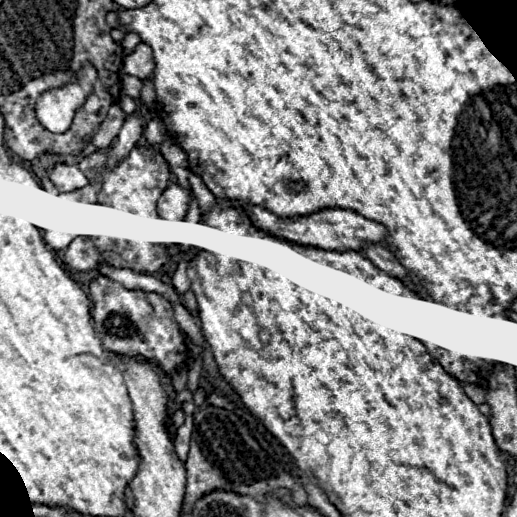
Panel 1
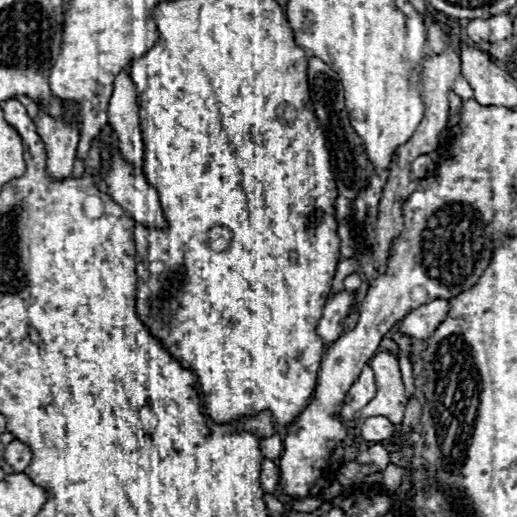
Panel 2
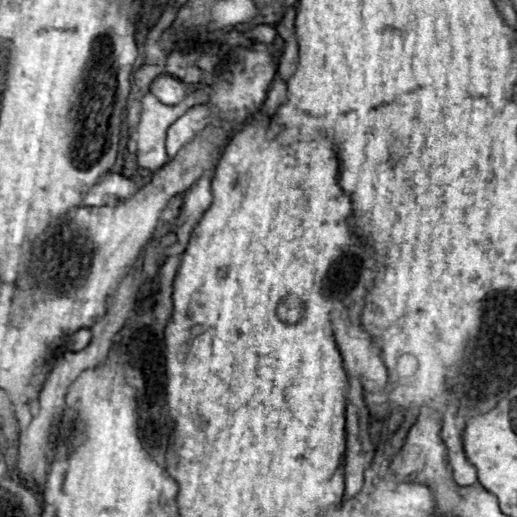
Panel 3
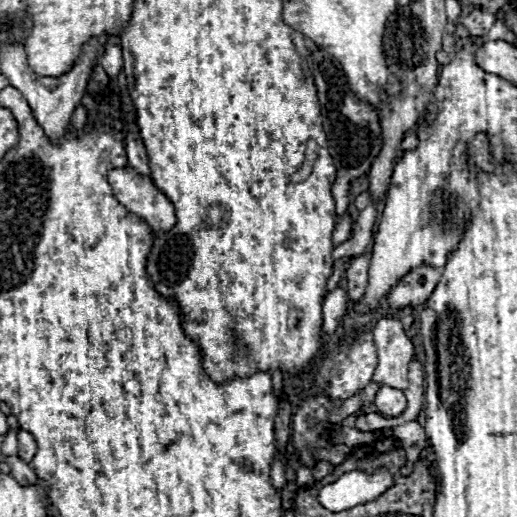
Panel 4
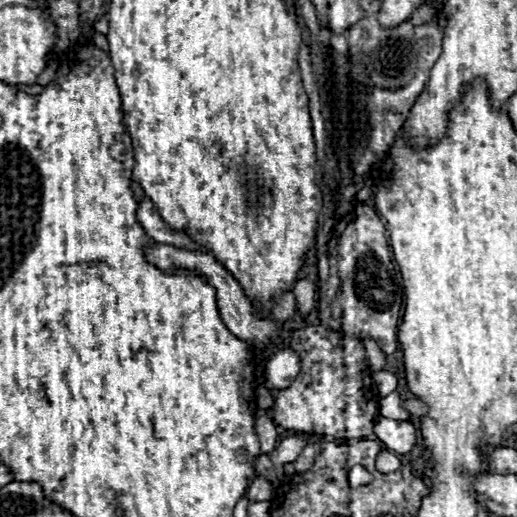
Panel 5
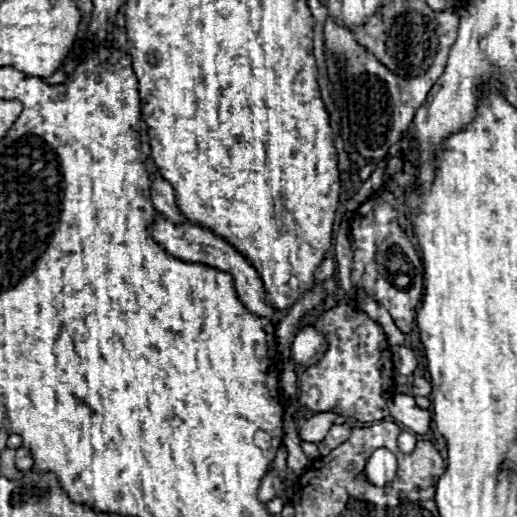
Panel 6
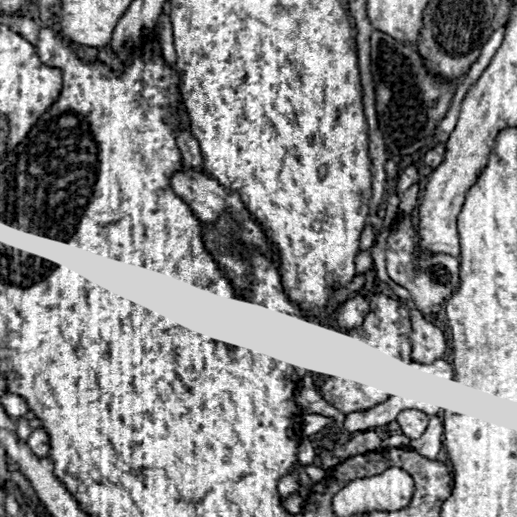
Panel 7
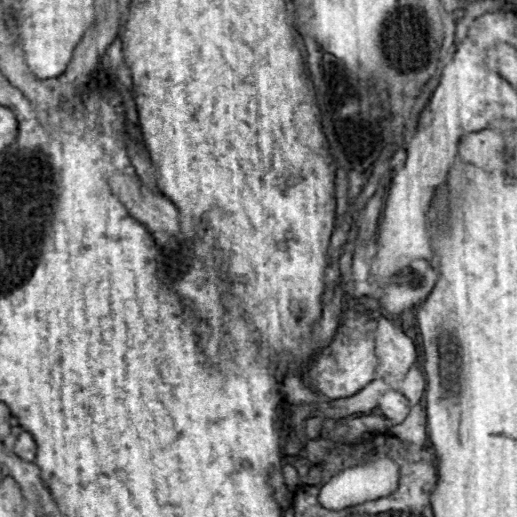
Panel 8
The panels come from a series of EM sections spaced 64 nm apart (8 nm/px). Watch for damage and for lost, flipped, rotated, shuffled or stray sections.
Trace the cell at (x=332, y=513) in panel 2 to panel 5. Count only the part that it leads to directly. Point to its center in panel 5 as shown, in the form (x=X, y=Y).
(x=358, y=477)

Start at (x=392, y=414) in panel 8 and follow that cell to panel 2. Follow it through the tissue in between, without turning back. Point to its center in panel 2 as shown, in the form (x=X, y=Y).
(x=376, y=429)

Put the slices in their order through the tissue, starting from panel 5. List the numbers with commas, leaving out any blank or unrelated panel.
5, 6, 1, 7, 8, 4, 3, 2

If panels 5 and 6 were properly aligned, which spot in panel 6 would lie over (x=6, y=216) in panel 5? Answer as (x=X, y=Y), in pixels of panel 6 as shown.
(x=25, y=203)

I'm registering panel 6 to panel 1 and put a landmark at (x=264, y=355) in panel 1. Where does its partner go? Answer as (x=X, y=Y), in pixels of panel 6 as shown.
(x=291, y=179)

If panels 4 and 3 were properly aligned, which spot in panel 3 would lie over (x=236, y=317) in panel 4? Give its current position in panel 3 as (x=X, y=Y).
(x=294, y=207)

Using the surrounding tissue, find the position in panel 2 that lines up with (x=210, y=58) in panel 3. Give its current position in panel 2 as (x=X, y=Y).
(x=347, y=469)

